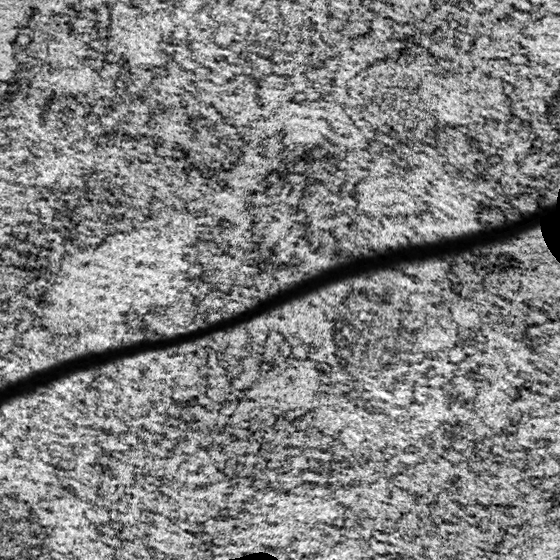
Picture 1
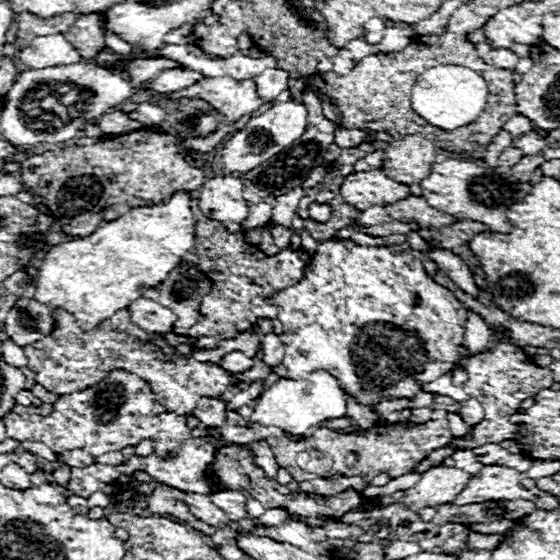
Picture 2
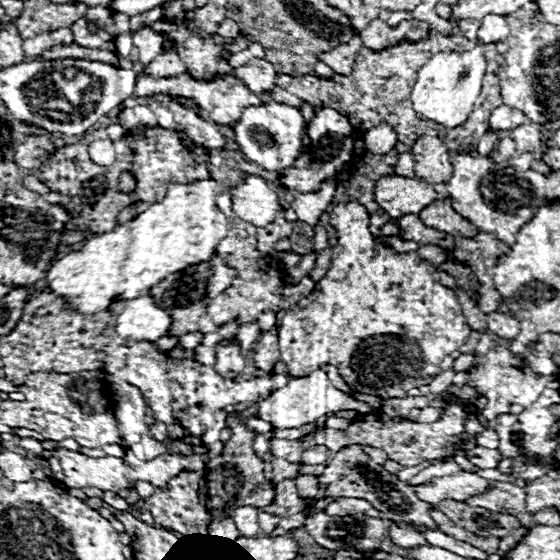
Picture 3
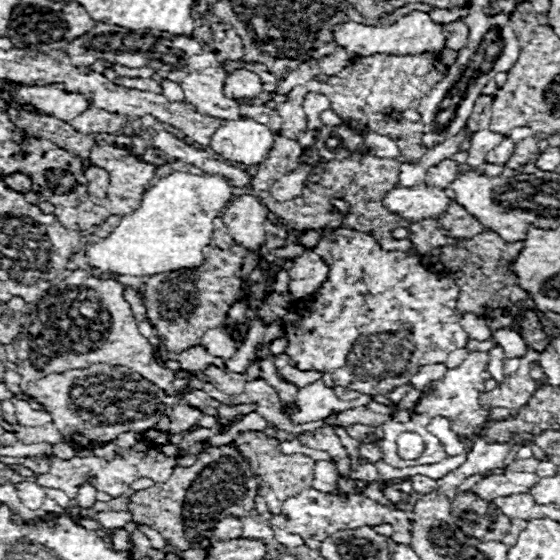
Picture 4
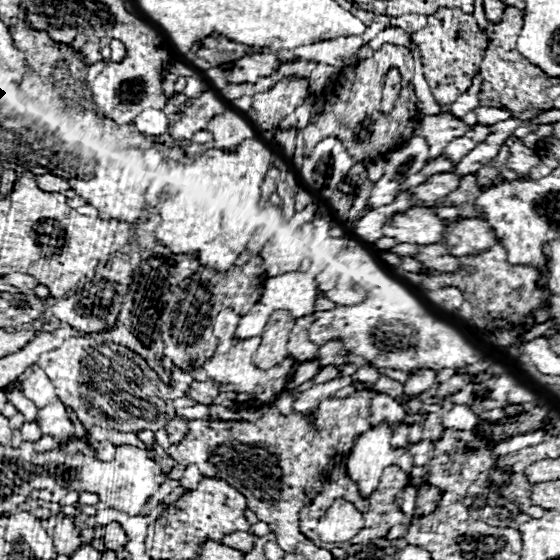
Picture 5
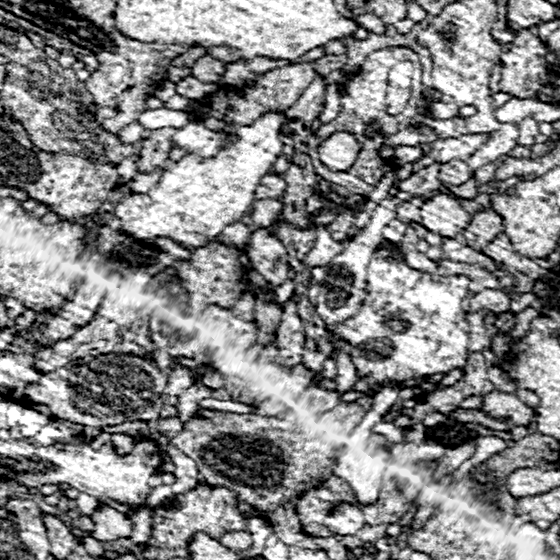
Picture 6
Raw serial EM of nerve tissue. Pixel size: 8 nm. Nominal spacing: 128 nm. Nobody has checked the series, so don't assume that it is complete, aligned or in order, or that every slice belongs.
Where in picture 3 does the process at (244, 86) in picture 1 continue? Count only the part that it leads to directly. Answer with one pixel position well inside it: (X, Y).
(220, 102)

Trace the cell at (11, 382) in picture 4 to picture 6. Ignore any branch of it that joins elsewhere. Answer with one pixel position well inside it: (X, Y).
(13, 414)

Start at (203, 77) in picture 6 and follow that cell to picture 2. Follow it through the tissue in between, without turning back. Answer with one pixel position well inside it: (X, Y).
(270, 84)

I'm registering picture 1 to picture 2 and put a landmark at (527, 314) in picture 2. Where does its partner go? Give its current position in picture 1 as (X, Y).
(518, 293)

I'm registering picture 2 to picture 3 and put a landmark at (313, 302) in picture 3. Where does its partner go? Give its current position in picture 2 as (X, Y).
(302, 294)

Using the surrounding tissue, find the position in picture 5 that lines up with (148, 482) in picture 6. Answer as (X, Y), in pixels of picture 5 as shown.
(154, 487)

